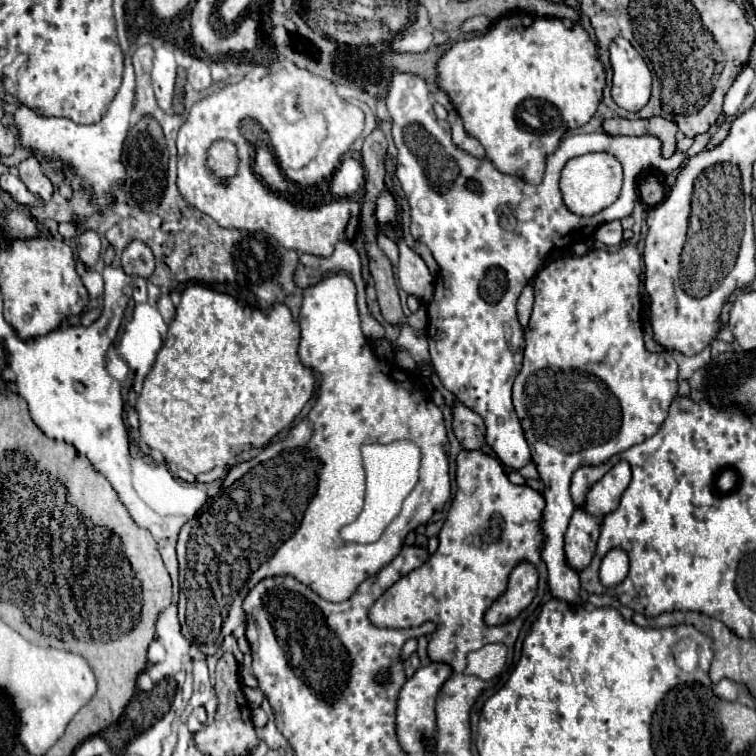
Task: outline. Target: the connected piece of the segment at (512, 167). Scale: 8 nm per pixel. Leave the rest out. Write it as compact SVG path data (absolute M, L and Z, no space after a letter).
M511 15L503 17L483 35L471 41L455 43L437 63L439 89L445 91L463 119L469 137L475 137L495 165L505 175L517 175L525 183L537 185L543 179L545 159L555 153L559 141L567 129L585 125L601 97L605 87L605 71L597 65L597 45L581 27L567 29L561 19Z

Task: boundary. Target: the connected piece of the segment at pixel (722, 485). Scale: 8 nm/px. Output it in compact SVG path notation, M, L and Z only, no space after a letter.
M725 471L725 473L719 477L719 481L717 481L717 489L721 489L723 493L727 493L729 489L735 487L735 481L737 481L735 473L733 473L733 471Z

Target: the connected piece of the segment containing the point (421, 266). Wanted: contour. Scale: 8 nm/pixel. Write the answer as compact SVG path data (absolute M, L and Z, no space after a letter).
M403 239L397 241L399 247L399 287L409 293L419 297L423 303L429 303L433 297L433 275L429 273L425 261L407 247Z

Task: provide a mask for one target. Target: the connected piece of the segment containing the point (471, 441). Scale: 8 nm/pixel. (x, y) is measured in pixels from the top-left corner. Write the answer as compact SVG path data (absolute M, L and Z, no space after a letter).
M457 403L453 407L453 431L461 445L469 451L481 449L485 445L485 423L481 415Z

